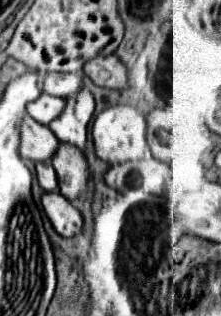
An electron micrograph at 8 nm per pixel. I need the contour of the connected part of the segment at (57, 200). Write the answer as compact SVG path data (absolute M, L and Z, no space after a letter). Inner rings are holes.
M43 193L41 205L45 209L45 215L53 223L55 231L63 237L73 237L81 231L83 219L81 213L61 195L61 193Z

